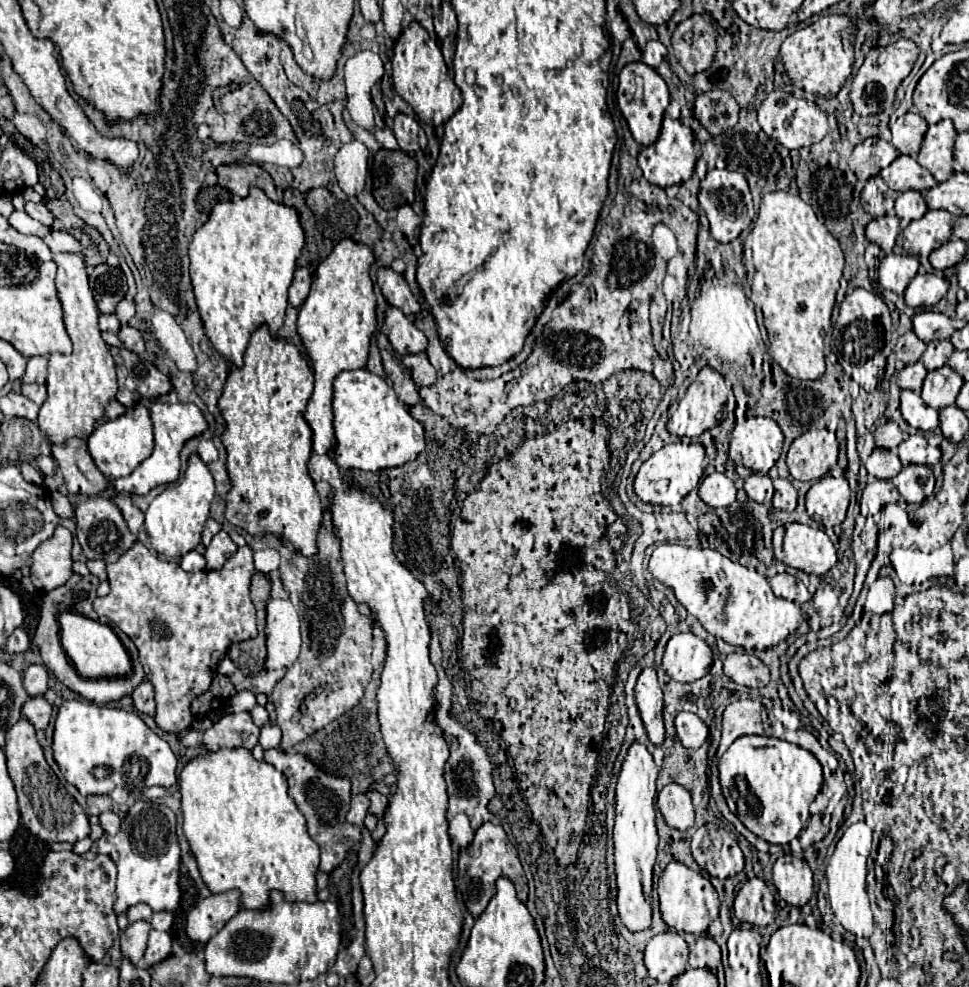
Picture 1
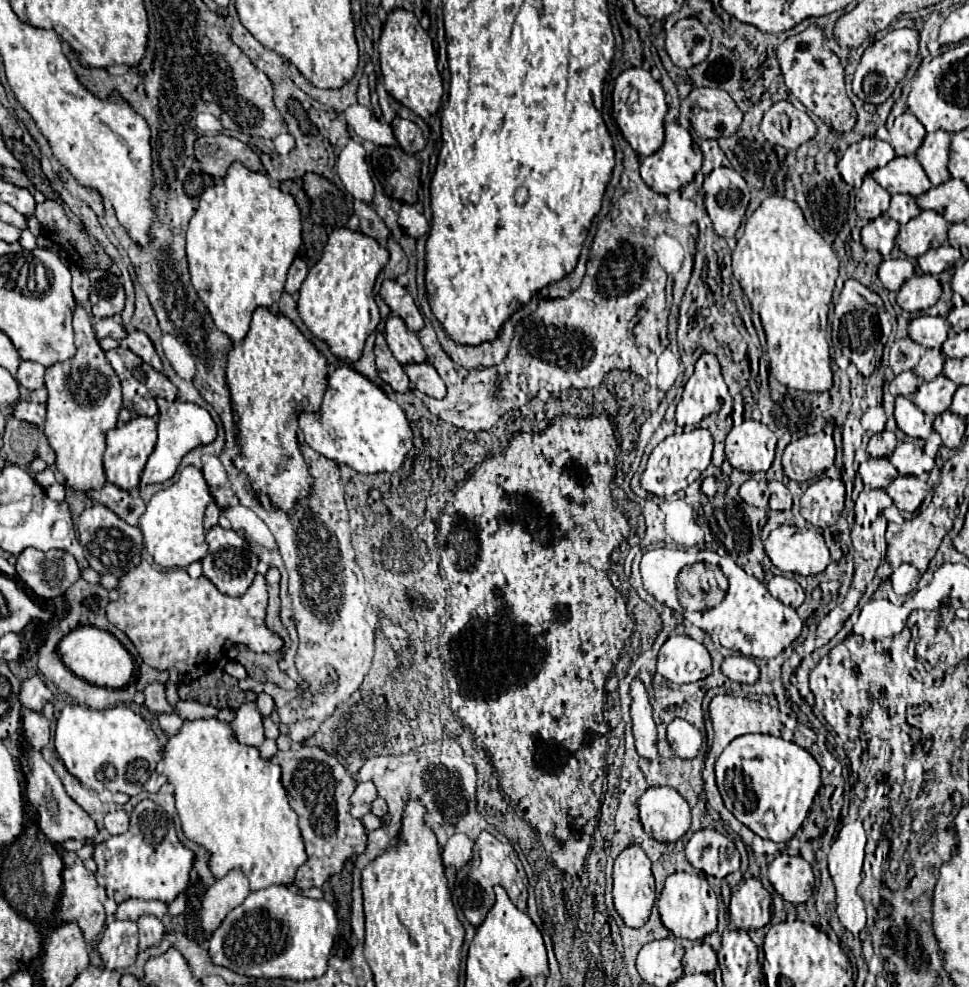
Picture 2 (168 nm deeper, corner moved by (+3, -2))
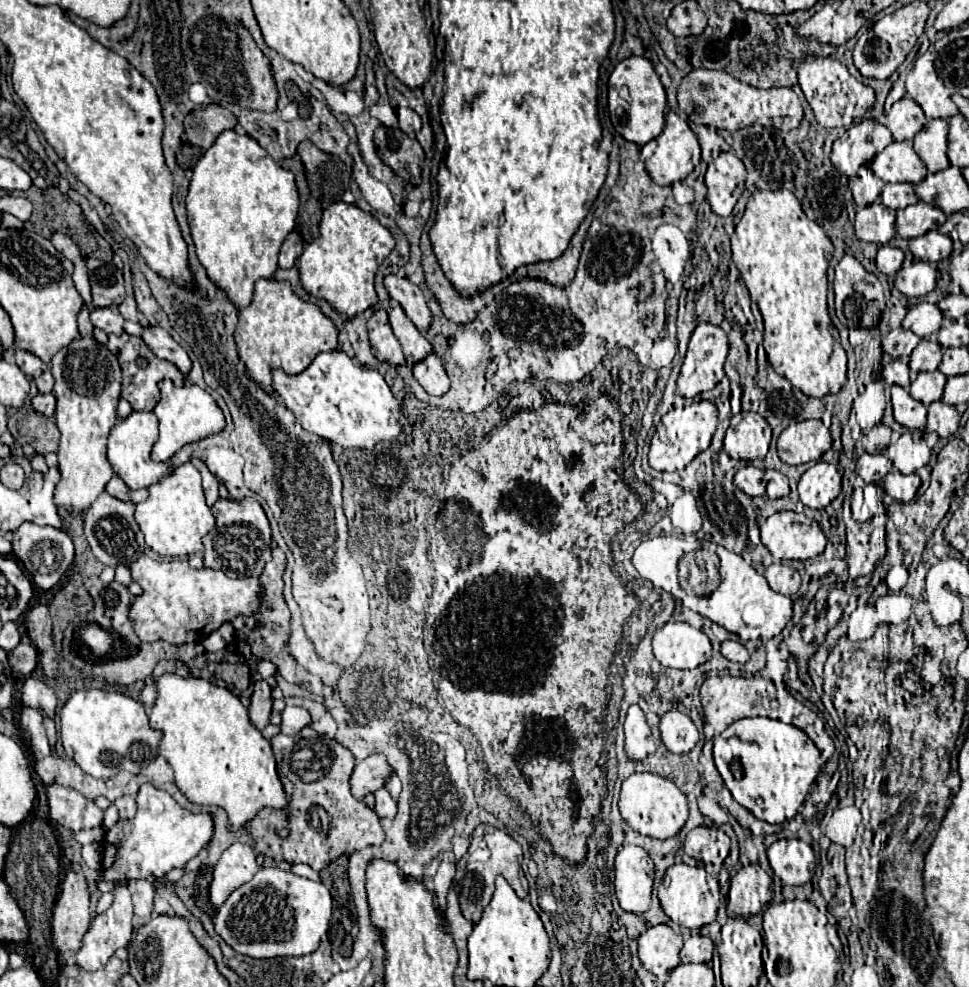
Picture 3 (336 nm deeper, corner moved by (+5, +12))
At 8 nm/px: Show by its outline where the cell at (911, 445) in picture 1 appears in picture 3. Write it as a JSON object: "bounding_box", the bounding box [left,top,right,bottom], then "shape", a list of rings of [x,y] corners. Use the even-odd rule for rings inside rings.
{"bounding_box":[885,430,931,474],"shape":[[[909,430],[885,450],[887,458],[901,474],[913,474],[929,462],[931,450],[923,440],[923,430]]]}

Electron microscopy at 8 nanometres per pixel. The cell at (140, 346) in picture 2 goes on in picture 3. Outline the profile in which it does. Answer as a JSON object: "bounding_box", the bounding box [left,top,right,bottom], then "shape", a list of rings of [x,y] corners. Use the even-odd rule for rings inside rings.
{"bounding_box":[141,326,191,374],"shape":[[[145,326],[141,338],[157,358],[173,362],[183,374],[189,372],[191,360],[189,360],[187,352],[161,326]]]}

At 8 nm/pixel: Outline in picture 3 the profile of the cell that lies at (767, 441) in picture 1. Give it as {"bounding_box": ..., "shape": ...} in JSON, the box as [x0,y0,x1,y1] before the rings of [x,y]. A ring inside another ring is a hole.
{"bounding_box":[725,412,771,460],"shape":[[[739,412],[731,418],[725,432],[725,452],[731,458],[755,460],[765,458],[771,442],[771,428],[763,416],[757,412]]]}

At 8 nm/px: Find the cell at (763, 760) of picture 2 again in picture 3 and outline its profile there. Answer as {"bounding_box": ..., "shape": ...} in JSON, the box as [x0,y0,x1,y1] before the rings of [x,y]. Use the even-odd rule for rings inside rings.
{"bounding_box":[713,718,823,824],"shape":[[[771,718],[733,722],[713,740],[713,759],[731,796],[769,824],[783,824],[797,814],[823,766],[817,746],[805,732]]]}

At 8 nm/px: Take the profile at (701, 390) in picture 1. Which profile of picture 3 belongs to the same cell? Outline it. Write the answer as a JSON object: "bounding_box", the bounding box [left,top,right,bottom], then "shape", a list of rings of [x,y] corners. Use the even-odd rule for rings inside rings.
{"bounding_box":[677,322,729,398],"shape":[[[707,322],[699,324],[695,328],[693,336],[691,336],[689,350],[687,350],[685,362],[683,362],[679,378],[677,378],[677,392],[679,392],[679,396],[683,396],[683,398],[695,398],[701,392],[713,390],[721,382],[721,378],[725,376],[723,364],[725,364],[727,352],[729,352],[729,342],[727,342],[725,332],[719,326],[713,326],[713,324],[707,324]]]}

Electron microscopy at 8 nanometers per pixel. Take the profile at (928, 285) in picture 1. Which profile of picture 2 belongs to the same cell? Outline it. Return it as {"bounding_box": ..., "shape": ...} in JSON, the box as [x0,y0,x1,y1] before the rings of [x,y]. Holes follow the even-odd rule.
{"bounding_box":[897,274,941,312],"shape":[[[931,274],[909,278],[897,292],[897,304],[907,312],[925,312],[941,296],[941,284]]]}

